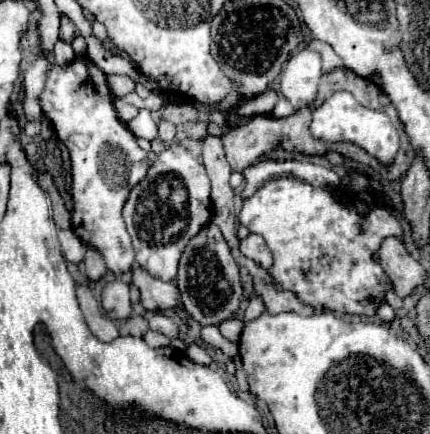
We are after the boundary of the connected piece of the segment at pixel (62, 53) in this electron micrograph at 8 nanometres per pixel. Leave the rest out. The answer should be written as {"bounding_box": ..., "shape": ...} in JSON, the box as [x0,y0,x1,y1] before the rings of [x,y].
{"bounding_box":[53,39,75,65],"shape":[[[61,39],[55,43],[53,53],[55,53],[55,63],[57,63],[57,65],[65,65],[65,63],[69,63],[71,59],[75,59],[75,53],[73,53],[71,43],[61,41]]]}

